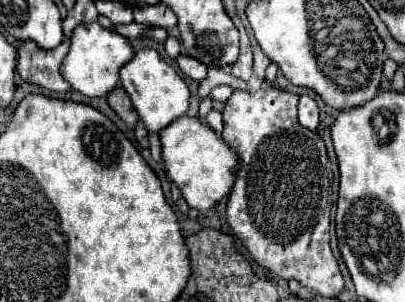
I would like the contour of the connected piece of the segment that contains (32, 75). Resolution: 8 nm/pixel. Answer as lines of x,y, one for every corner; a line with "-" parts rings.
63,39
55,49
41,49
35,41
21,41
17,53
17,73
23,81
35,83
49,91
69,91
69,85
59,73
59,65
69,51
69,41

